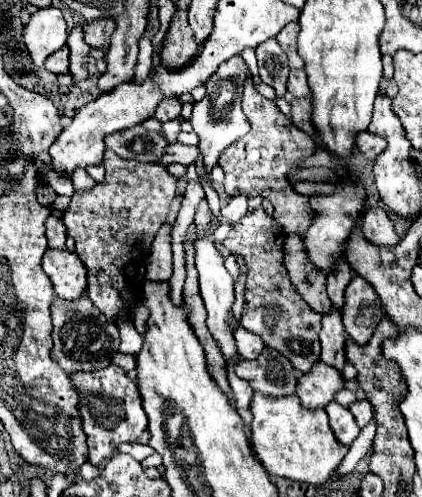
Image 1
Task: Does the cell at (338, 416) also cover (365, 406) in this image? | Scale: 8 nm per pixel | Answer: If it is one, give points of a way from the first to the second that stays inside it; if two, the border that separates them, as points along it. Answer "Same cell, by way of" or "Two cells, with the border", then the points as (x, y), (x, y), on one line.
Two cells, with the border (349, 408), (349, 411), (351, 411), (351, 413), (353, 414), (354, 420), (357, 422), (357, 425), (360, 428)

